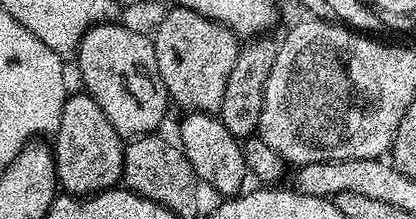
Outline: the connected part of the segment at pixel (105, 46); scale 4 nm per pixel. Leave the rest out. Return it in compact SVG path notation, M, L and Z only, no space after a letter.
M109 22L86 30L74 53L74 61L80 67L80 80L84 83L83 91L102 106L102 114L110 118L110 126L114 126L122 138L155 133L170 109L152 41L151 35L143 36L136 28L123 28L120 22Z

